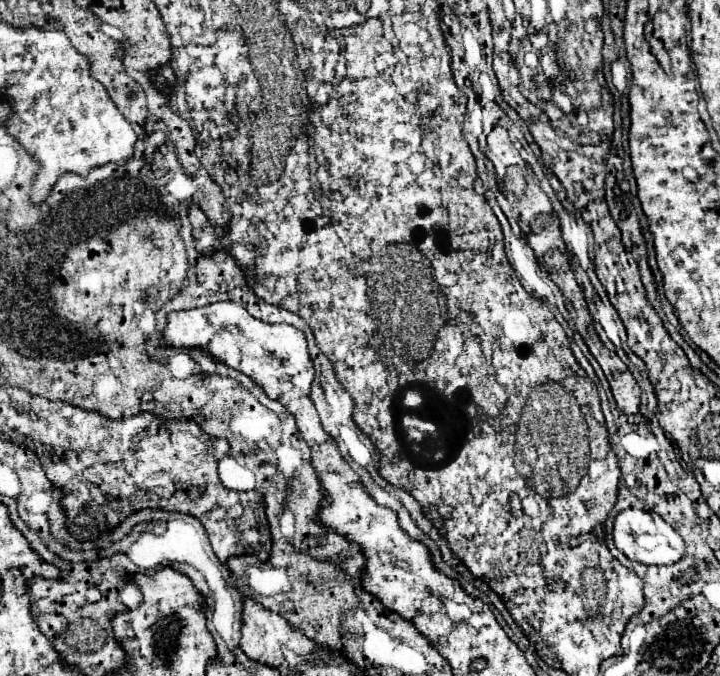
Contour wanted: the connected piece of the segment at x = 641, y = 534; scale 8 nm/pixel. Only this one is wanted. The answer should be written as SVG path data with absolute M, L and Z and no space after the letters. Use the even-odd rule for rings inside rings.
M633 508L619 512L613 524L613 538L617 550L621 550L629 560L637 560L643 564L655 564L655 566L675 564L685 550L681 536L657 512L645 512Z

